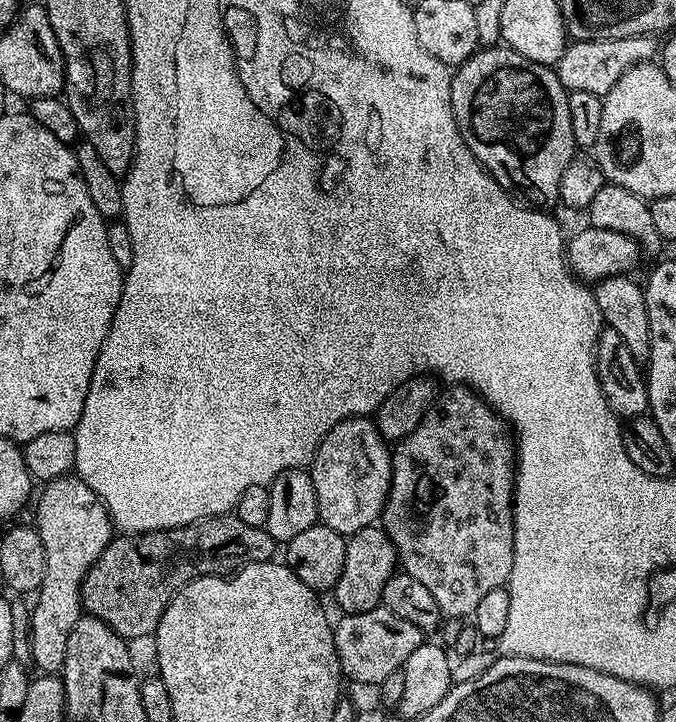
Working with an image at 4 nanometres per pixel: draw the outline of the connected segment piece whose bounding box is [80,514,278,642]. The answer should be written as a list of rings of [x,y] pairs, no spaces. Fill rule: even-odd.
[[[225,514],[223,516],[207,516],[205,520],[199,520],[198,522],[194,522],[193,524],[187,524],[186,526],[178,526],[177,528],[167,528],[166,530],[158,530],[157,532],[137,532],[135,534],[120,534],[117,535],[107,546],[104,547],[104,553],[101,554],[100,557],[96,561],[92,563],[92,569],[90,569],[87,574],[84,575],[84,583],[80,586],[80,602],[83,608],[83,611],[87,613],[89,616],[93,616],[94,618],[98,618],[102,622],[106,622],[106,626],[110,626],[117,634],[124,637],[125,640],[129,642],[135,642],[139,636],[148,636],[151,637],[153,633],[156,631],[156,627],[158,626],[158,622],[162,618],[162,614],[166,610],[166,606],[169,602],[172,601],[172,596],[179,590],[179,588],[183,588],[184,585],[190,583],[192,580],[196,580],[199,576],[226,576],[236,571],[237,568],[246,565],[246,564],[266,564],[269,563],[273,559],[272,556],[275,554],[277,548],[278,552],[278,542],[277,540],[268,533],[267,530],[264,528],[255,528],[254,526],[246,526],[246,522],[242,522],[239,518],[236,517],[234,514]]]

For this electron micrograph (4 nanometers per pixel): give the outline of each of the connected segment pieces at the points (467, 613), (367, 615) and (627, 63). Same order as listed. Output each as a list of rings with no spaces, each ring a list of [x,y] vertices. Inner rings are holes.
[[[452,386],[440,401],[429,407],[422,422],[405,440],[399,441],[391,453],[392,480],[388,484],[388,499],[384,502],[382,527],[385,535],[396,550],[399,567],[410,574],[410,578],[418,578],[430,594],[434,594],[434,602],[438,602],[441,613],[448,618],[468,618],[473,615],[483,595],[490,590],[507,585],[508,576],[512,573],[512,505],[514,503],[514,440],[506,427],[505,421],[497,416],[493,408],[488,407],[470,388]]]
[[[383,606],[365,612],[349,612],[339,618],[341,620],[337,624],[335,621],[332,633],[332,641],[336,644],[336,663],[345,677],[348,675],[360,684],[382,685],[390,674],[403,669],[406,658],[426,640],[421,629],[398,618]]]
[[[655,35],[631,36],[617,40],[572,40],[554,65],[556,77],[568,92],[586,90],[603,98],[630,66],[651,61],[658,52]]]

